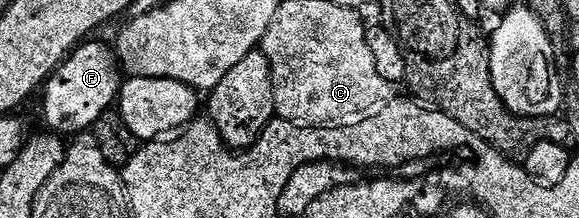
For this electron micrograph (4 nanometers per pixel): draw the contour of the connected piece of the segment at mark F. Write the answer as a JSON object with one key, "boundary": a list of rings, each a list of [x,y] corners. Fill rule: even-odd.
{"boundary":[[[84,42],[68,55],[55,70],[54,76],[42,89],[43,120],[52,133],[60,137],[75,136],[78,132],[94,129],[101,114],[112,111],[119,99],[121,61],[107,44]]]}

